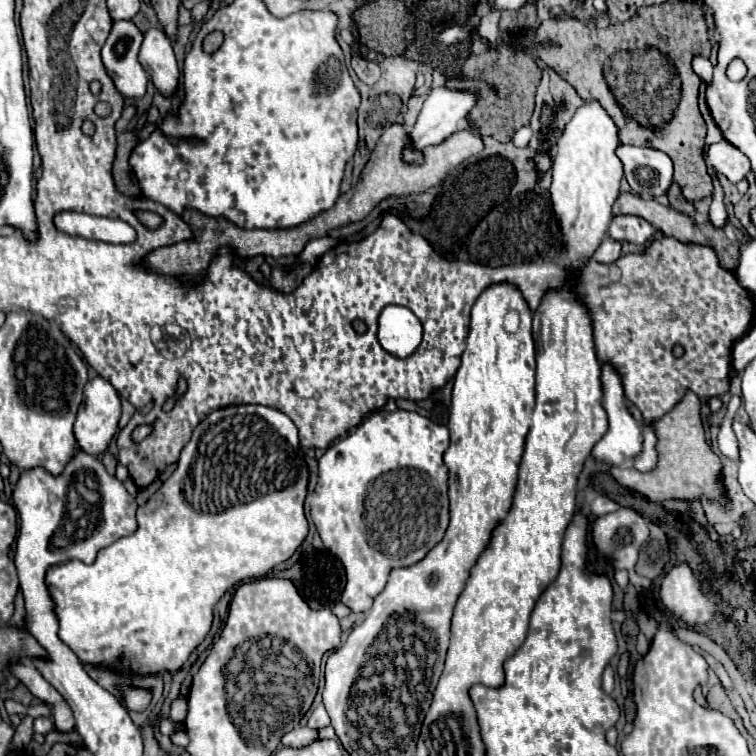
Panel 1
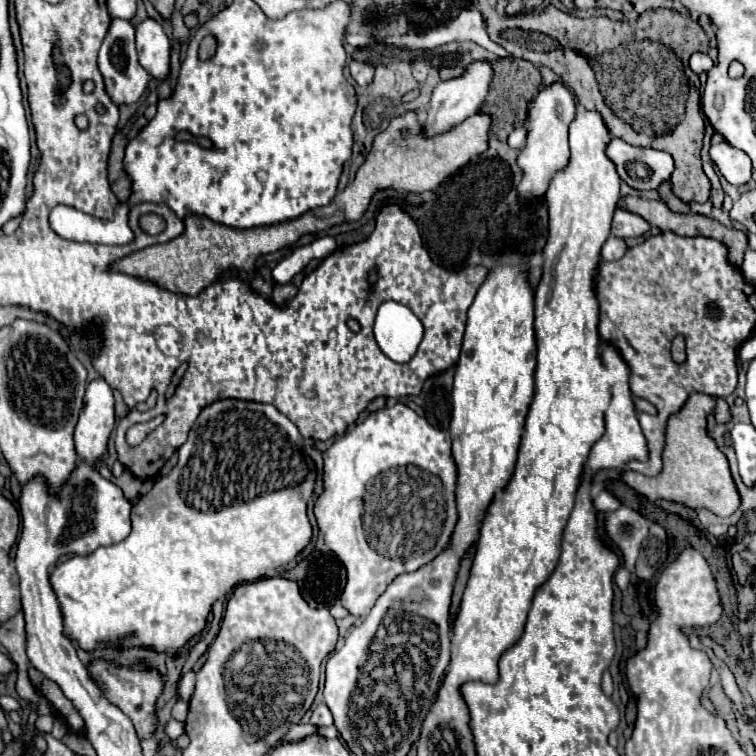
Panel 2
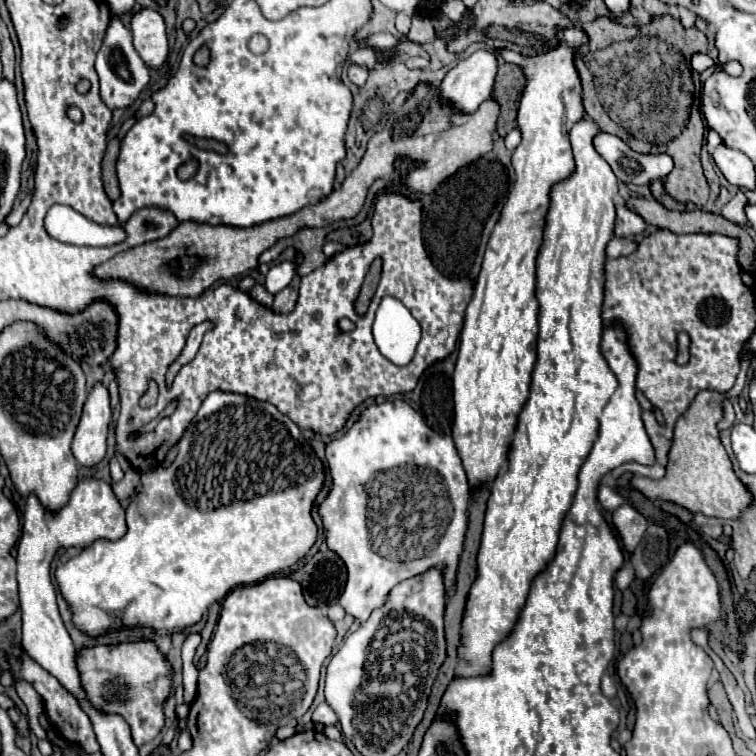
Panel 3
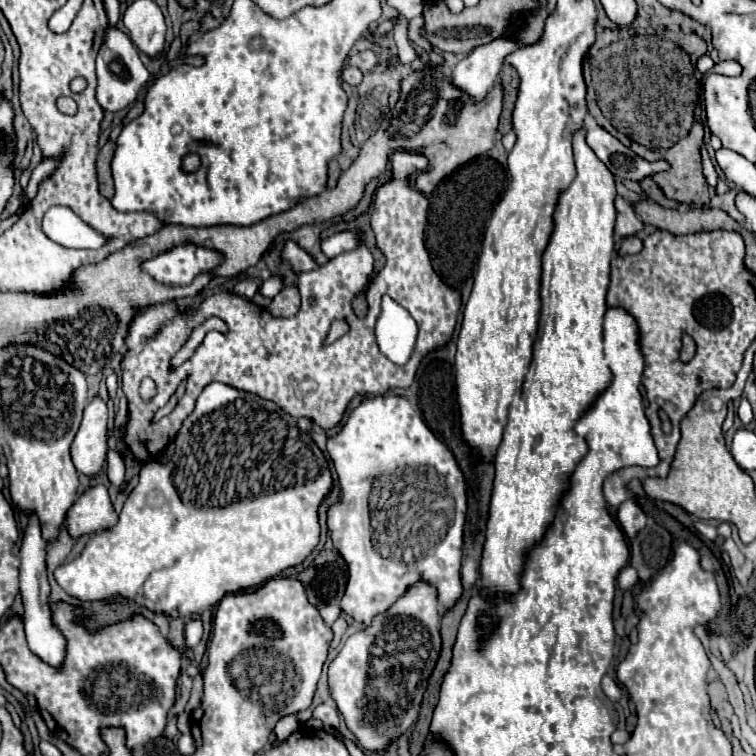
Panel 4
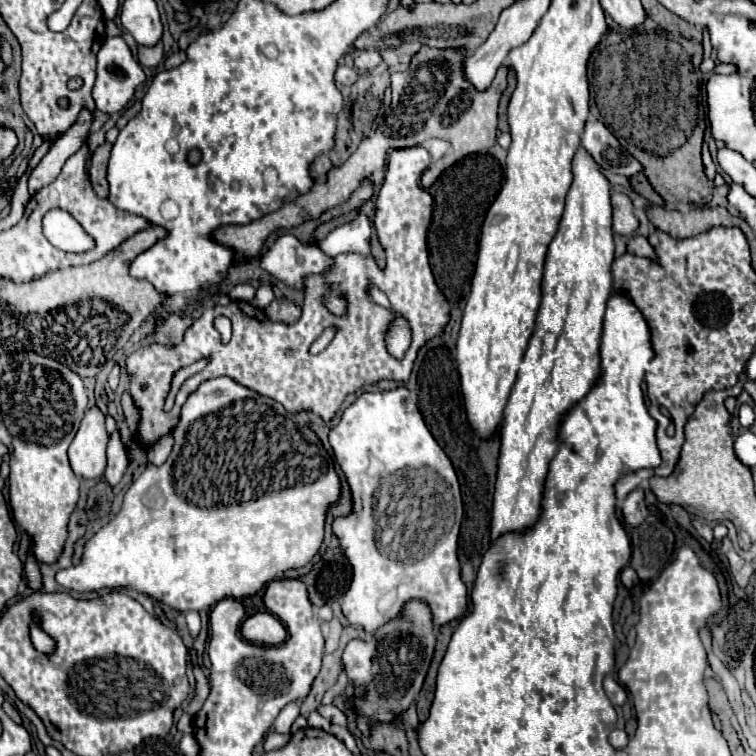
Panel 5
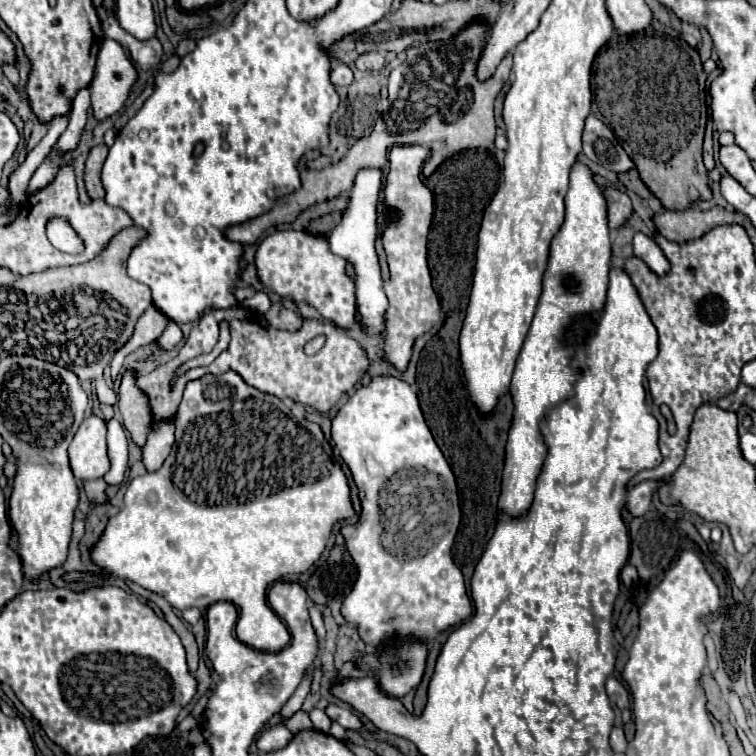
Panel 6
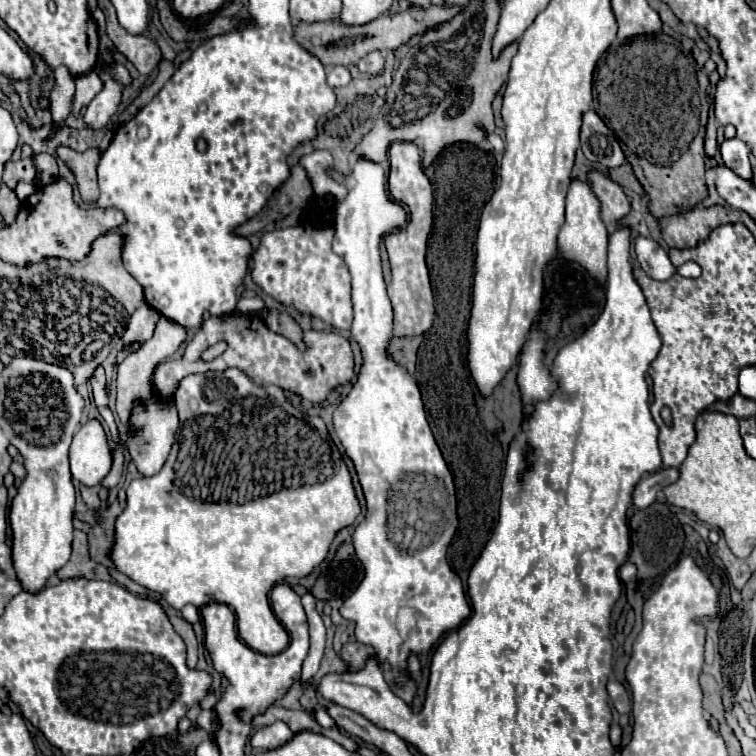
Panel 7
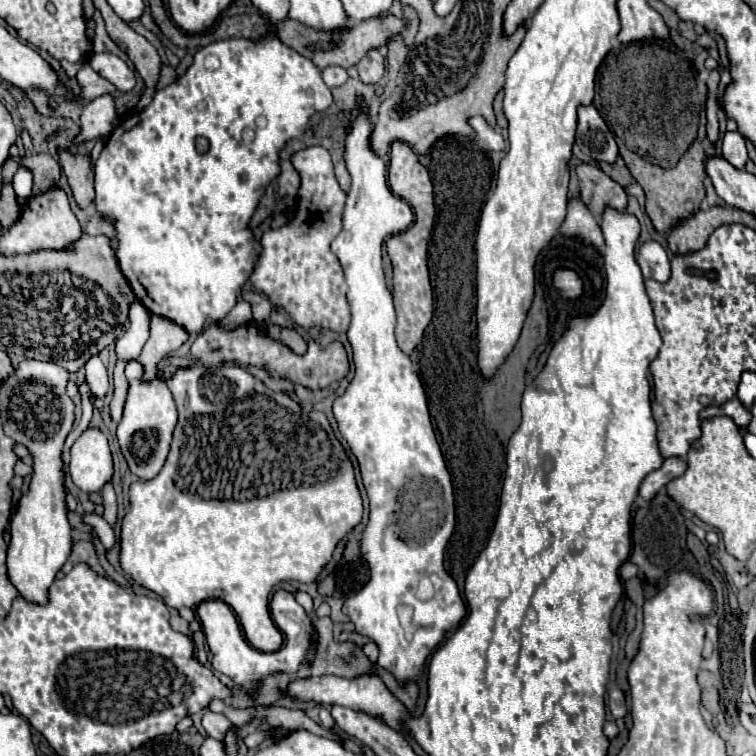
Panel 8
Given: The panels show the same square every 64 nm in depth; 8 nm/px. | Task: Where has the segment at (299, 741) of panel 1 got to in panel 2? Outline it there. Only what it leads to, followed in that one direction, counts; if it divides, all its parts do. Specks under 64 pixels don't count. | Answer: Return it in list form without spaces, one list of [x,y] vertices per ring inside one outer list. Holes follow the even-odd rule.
[[[294,724],[290,730],[288,730],[288,734],[284,736],[284,740],[286,742],[290,742],[290,740],[300,740],[300,738],[306,738],[306,736],[310,736],[310,734],[314,734],[316,732],[316,726],[312,726],[312,724]]]

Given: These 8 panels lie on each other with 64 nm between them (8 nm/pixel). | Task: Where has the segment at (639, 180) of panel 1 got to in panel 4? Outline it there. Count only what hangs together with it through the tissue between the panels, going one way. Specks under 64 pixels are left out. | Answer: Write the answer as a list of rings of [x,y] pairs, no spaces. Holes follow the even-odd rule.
[[[590,114],[586,116],[584,126],[586,126],[586,144],[592,148],[592,152],[604,162],[604,166],[614,176],[638,182],[644,176],[650,176],[654,172],[662,172],[668,168],[668,164],[664,160],[646,162],[640,156],[636,156],[618,138],[614,138],[610,132],[606,132]]]

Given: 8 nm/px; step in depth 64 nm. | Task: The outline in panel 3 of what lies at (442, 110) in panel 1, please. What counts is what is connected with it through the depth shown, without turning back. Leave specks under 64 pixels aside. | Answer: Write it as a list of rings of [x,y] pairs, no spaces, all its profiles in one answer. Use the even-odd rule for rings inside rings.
[[[476,50],[472,56],[462,58],[442,80],[440,84],[440,96],[450,102],[456,108],[462,108],[462,112],[474,112],[486,98],[492,94],[494,78],[498,72],[498,50]]]

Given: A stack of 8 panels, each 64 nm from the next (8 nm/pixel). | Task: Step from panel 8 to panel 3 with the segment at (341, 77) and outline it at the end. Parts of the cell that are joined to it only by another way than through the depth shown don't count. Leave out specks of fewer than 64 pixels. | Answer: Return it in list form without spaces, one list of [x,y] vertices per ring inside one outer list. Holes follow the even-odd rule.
[[[354,64],[348,66],[348,80],[352,84],[362,86],[366,82],[366,78],[368,78],[368,70],[366,68],[360,68],[360,66],[354,66]]]

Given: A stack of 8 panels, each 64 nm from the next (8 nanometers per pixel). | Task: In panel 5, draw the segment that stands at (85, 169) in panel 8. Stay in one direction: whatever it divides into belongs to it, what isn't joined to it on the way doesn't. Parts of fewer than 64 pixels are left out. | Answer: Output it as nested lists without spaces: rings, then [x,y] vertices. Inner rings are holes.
[[[102,144],[94,150],[92,154],[92,162],[90,162],[90,184],[96,192],[98,198],[106,198],[108,196],[108,184],[106,184],[106,164],[108,164],[108,158],[110,158],[110,150],[112,150],[112,144]]]

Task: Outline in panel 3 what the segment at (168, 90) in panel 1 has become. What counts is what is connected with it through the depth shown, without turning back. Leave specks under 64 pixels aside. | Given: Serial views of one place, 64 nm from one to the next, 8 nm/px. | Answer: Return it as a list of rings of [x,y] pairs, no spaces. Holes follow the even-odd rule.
[[[140,8],[130,14],[130,30],[134,34],[134,48],[140,58],[152,66],[160,68],[168,56],[168,38],[164,18],[152,8]]]

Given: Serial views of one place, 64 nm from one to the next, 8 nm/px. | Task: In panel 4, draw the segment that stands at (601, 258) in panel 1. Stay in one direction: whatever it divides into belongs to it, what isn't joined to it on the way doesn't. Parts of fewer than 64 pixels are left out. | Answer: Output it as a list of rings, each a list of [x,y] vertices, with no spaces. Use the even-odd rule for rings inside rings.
[[[630,236],[630,238],[626,238],[626,240],[622,242],[622,246],[620,246],[618,254],[640,254],[642,250],[644,250],[642,240],[640,240],[640,238],[636,238],[636,236]]]

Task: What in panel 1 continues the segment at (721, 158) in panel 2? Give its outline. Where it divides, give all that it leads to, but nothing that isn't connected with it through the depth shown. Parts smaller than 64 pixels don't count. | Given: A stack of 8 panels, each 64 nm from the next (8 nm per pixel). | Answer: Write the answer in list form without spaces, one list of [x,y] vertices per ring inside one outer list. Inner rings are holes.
[[[725,139],[712,144],[708,148],[707,157],[714,170],[724,174],[732,184],[738,184],[750,172],[748,157]]]

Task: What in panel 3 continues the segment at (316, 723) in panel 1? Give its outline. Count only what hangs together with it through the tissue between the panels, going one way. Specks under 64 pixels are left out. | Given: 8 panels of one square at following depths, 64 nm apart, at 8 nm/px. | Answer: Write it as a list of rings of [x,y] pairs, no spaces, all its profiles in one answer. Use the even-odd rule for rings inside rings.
[[[324,702],[324,704],[316,706],[314,716],[312,716],[312,722],[318,722],[318,724],[324,724],[324,726],[330,726],[330,724],[338,724],[338,718],[336,718],[336,712]]]

